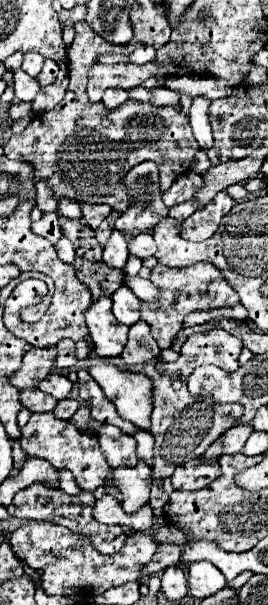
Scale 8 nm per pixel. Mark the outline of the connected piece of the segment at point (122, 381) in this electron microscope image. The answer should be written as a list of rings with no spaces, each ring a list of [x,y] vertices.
[[[99,358],[99,364],[89,368],[89,374],[125,420],[141,430],[151,428],[153,382],[145,374],[123,372],[105,358]]]

